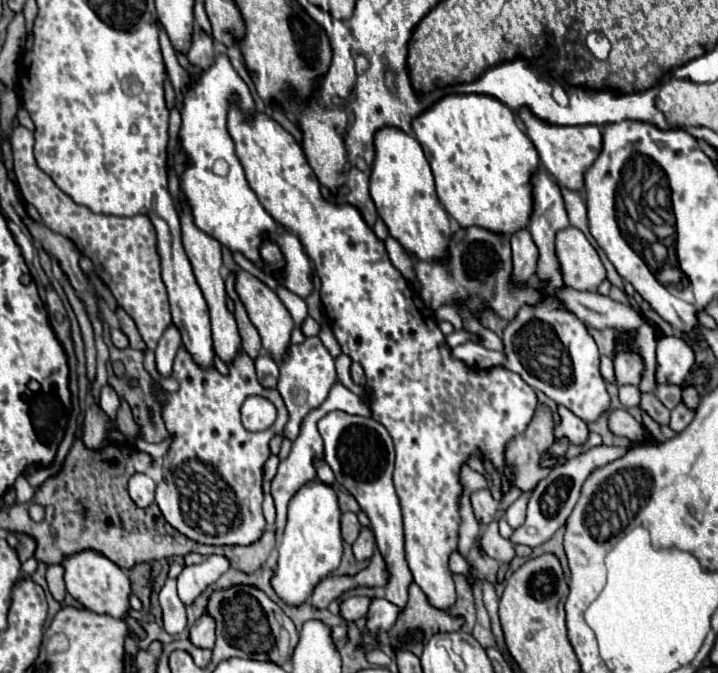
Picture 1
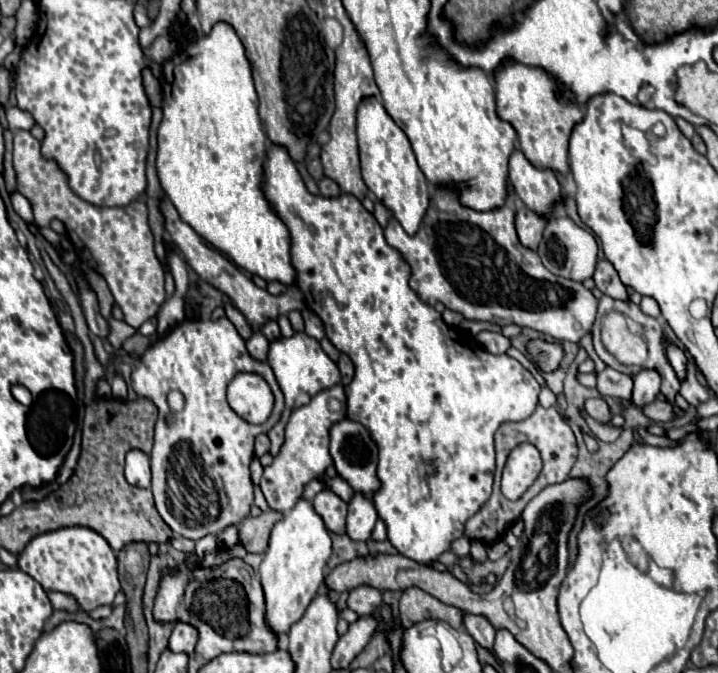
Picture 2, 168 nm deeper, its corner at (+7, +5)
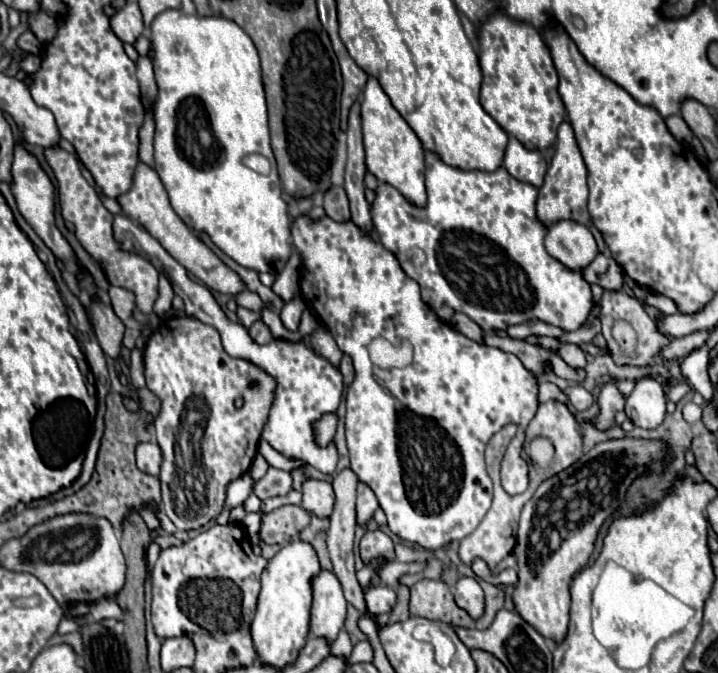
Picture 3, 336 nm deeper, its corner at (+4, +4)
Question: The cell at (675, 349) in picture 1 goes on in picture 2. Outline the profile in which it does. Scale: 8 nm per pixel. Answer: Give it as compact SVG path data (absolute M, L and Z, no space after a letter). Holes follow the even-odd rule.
M643 370L633 378L633 398L631 404L635 408L643 408L659 396L661 376L655 370Z

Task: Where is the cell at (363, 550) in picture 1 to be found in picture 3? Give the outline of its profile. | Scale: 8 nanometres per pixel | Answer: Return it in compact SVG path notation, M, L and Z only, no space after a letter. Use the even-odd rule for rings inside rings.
M358 483L358 499L356 499L356 521L364 529L368 527L368 521L374 517L374 511L378 509L378 499L372 495L370 487L364 487L364 483Z

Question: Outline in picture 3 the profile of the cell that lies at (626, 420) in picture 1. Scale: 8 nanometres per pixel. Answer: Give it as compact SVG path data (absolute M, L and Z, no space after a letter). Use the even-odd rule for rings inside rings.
M580 385L566 389L566 395L570 399L570 407L574 407L576 411L584 411L584 409L588 409L594 403L592 395L584 387L580 387Z

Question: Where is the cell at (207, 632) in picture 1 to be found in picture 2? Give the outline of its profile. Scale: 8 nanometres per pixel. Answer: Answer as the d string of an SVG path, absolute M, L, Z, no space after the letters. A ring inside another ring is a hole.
M177 622L173 632L171 632L171 638L169 638L169 650L171 652L185 652L185 654L193 654L195 650L195 644L197 644L197 630L189 624L183 624L183 622Z

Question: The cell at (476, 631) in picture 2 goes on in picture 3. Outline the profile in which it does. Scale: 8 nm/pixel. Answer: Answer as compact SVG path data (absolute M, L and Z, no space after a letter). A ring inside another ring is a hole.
M462 577L462 579L456 583L454 597L456 597L456 603L458 603L474 621L478 621L478 619L484 615L484 609L486 609L484 591L482 591L482 587L478 585L476 579Z

